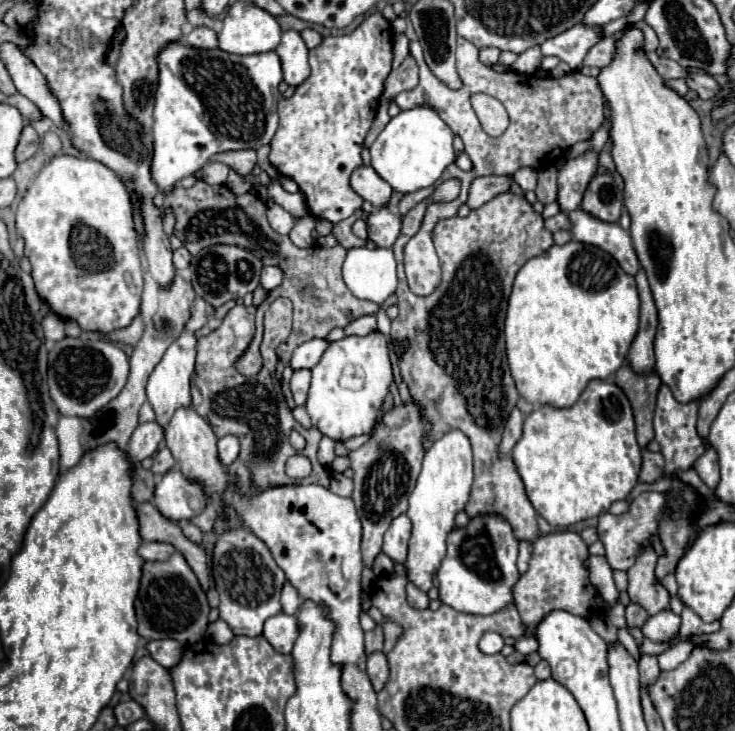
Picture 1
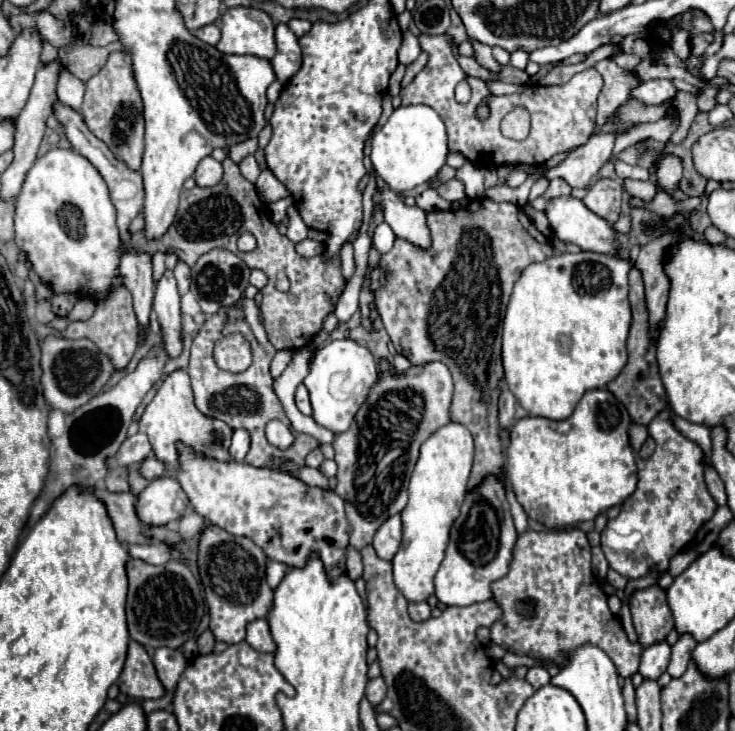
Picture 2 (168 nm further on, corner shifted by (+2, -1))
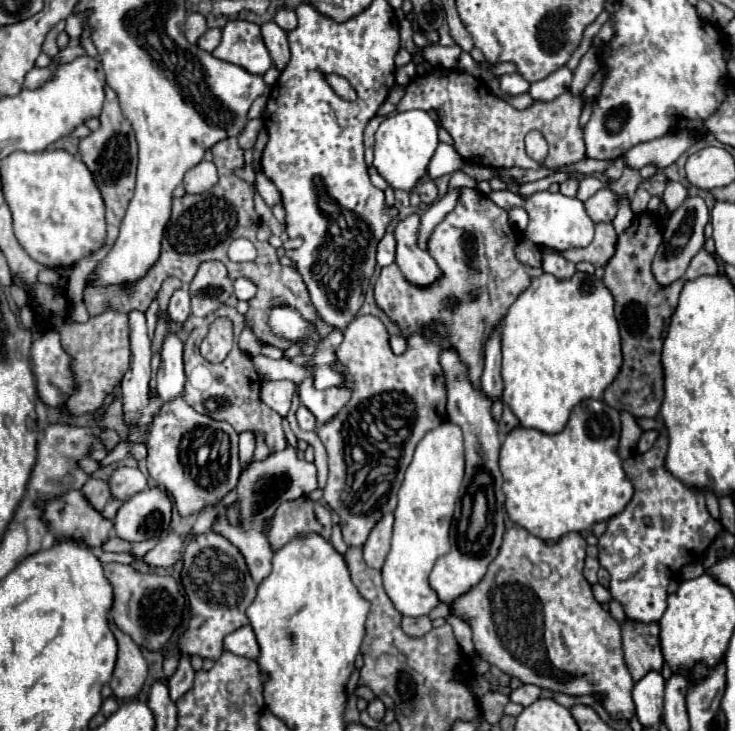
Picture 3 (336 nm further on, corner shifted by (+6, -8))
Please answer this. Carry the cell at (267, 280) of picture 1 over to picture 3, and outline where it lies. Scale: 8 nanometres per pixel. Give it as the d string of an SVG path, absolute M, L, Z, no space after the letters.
M235 279L235 295L237 295L237 299L249 301L251 297L255 297L255 293L257 293L257 287L255 287L253 281L249 281L249 279Z

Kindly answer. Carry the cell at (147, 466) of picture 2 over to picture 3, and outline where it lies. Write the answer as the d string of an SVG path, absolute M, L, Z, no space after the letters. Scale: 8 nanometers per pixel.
M119 467L109 479L113 497L129 499L135 493L147 489L147 477L137 467Z

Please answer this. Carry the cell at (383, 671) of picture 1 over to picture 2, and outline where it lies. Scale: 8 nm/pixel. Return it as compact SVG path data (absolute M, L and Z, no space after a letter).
M383 678L369 680L369 684L367 684L367 688L365 688L365 696L367 696L367 700L371 702L371 706L381 704L381 700L385 698L385 694L387 694L387 686L385 686Z

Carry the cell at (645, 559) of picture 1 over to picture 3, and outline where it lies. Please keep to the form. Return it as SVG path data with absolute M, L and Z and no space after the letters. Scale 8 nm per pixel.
M625 619L621 623L621 631L623 631L623 655L625 655L625 665L629 667L633 681L641 679L641 675L645 675L645 671L649 671L649 667L657 667L657 671L661 671L663 665L663 653L661 647L649 647L645 643L645 635L653 633L659 635L659 623L639 623L639 621L631 621Z

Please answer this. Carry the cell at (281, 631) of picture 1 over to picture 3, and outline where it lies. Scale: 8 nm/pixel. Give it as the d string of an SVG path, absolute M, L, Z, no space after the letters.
M245 625L233 633L229 633L225 637L225 649L229 649L235 655L247 657L247 659L257 659L259 657L259 643L255 639L255 633L251 629L251 625Z

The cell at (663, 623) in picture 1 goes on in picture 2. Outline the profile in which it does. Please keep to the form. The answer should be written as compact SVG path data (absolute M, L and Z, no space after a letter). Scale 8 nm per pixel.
M667 642L653 644L641 654L641 664L639 664L639 674L645 680L659 680L659 676L667 670L671 656L671 648Z

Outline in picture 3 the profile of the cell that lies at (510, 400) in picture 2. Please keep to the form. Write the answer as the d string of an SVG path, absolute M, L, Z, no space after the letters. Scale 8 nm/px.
M499 329L487 341L485 349L485 371L481 377L481 389L491 399L497 401L503 395L503 381L501 381L501 345L499 345Z

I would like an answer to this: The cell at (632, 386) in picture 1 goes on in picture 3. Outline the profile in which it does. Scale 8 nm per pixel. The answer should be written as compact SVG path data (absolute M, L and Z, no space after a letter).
M639 213L633 219L633 225L619 235L615 245L615 255L607 263L605 269L605 285L615 297L615 317L621 329L621 343L623 343L623 367L617 379L605 389L603 401L609 403L617 411L627 411L633 417L657 417L663 401L663 369L661 369L661 347L663 335L661 331L667 329L667 321L671 319L673 307L677 307L677 295L681 291L681 283L685 279L695 279L699 275L713 275L717 273L717 265L713 255L703 247L693 259L683 279L673 283L673 287L657 287L651 275L651 259L661 243L661 229L659 229L659 215L653 213Z

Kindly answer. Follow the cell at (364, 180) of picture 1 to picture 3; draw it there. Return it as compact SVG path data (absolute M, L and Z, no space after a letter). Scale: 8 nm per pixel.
M417 213L407 215L395 225L395 241L397 241L397 259L395 263L399 265L401 273L417 285L429 285L433 279L441 275L437 263L429 255L429 251L421 249L417 239L419 239L419 225L421 217Z

